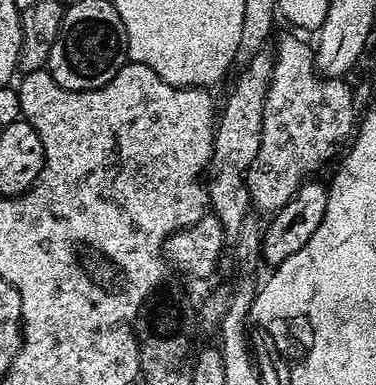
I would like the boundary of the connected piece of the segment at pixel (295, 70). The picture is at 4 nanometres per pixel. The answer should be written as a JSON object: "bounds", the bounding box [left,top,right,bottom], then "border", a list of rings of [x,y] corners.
{"bounds":[247,36,358,214],"border":[[[296,36],[281,38],[280,49],[274,52],[272,81],[264,103],[262,142],[247,178],[252,208],[257,213],[275,214],[282,210],[296,191],[311,181],[315,177],[312,175],[335,154],[336,147],[353,135],[358,112],[356,116],[348,82],[344,78],[325,78],[317,72],[314,48],[309,41],[307,44]]]}

